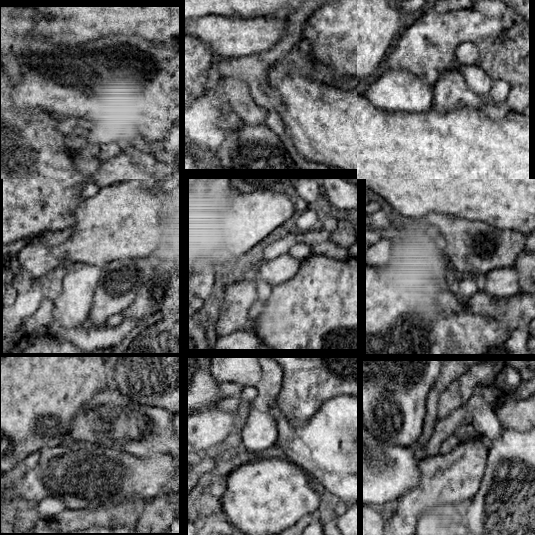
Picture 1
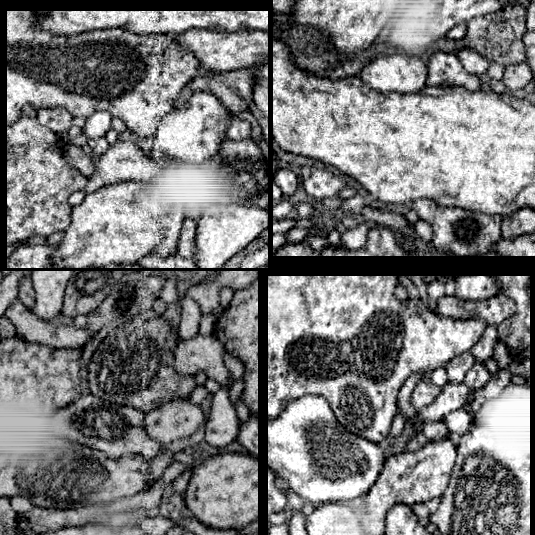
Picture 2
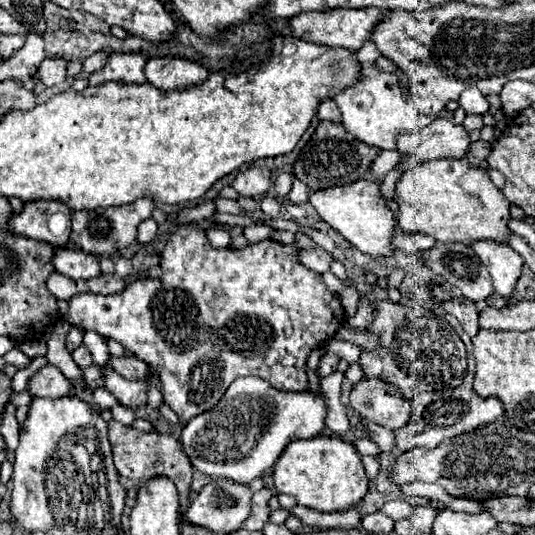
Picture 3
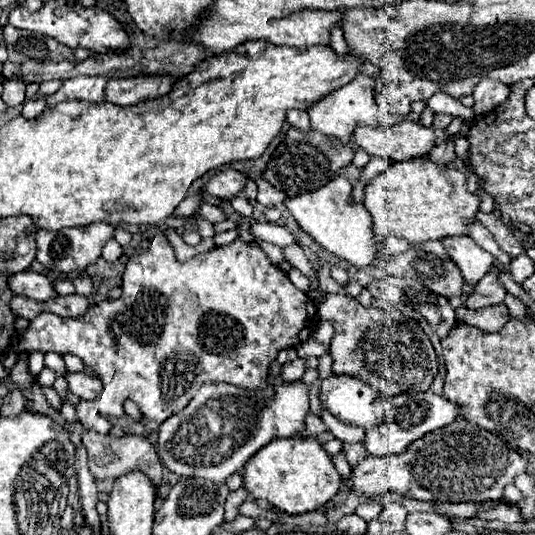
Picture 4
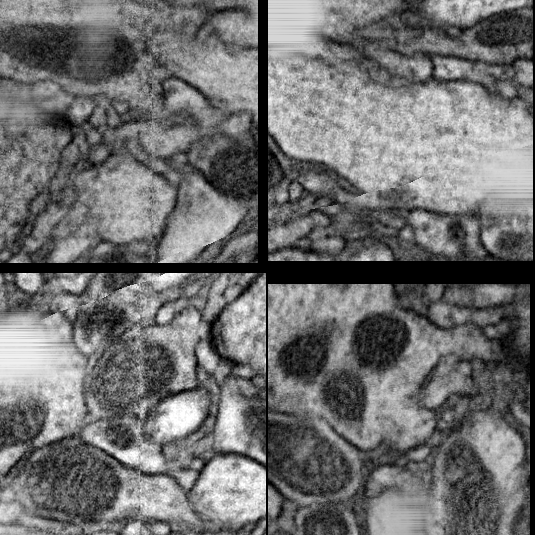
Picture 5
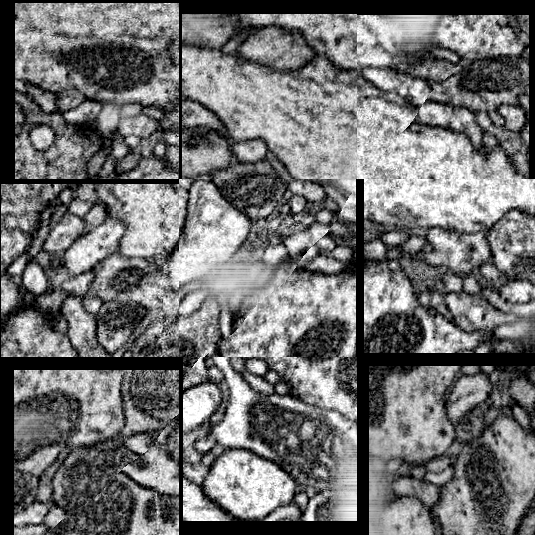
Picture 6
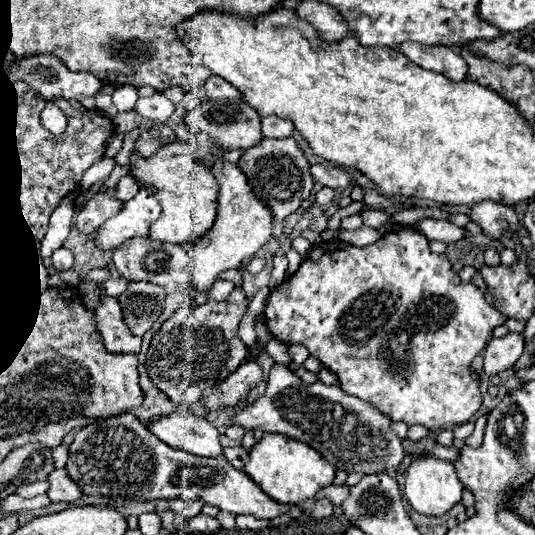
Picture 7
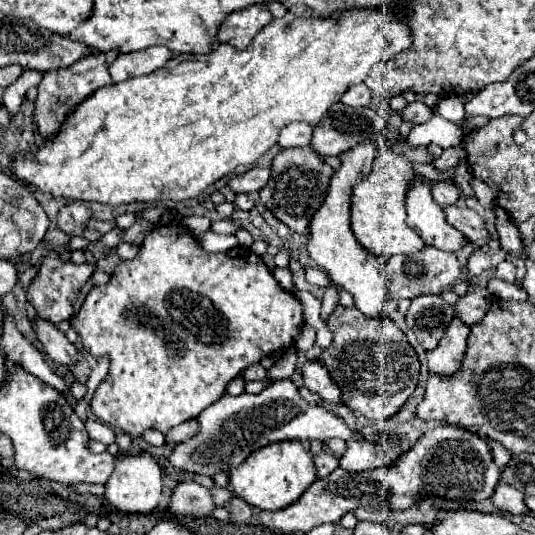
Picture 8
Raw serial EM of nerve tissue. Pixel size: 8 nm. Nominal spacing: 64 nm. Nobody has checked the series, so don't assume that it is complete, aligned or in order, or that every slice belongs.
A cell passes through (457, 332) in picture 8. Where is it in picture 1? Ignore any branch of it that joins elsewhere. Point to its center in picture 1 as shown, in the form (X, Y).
(50, 281)

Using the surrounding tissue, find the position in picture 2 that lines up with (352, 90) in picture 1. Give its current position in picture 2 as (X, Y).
(333, 81)

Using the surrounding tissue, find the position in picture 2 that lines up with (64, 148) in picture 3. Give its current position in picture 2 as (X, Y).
(508, 149)

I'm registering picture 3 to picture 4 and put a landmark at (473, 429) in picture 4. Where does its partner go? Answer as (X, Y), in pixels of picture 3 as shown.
(500, 428)

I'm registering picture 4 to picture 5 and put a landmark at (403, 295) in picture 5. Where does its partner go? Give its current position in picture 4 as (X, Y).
(111, 285)

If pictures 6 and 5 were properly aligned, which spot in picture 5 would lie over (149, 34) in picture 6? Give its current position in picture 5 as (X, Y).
(121, 23)

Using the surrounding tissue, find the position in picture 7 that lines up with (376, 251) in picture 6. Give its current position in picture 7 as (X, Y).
(413, 229)

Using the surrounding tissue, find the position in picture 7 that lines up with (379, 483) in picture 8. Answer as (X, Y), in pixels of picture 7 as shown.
(187, 472)

